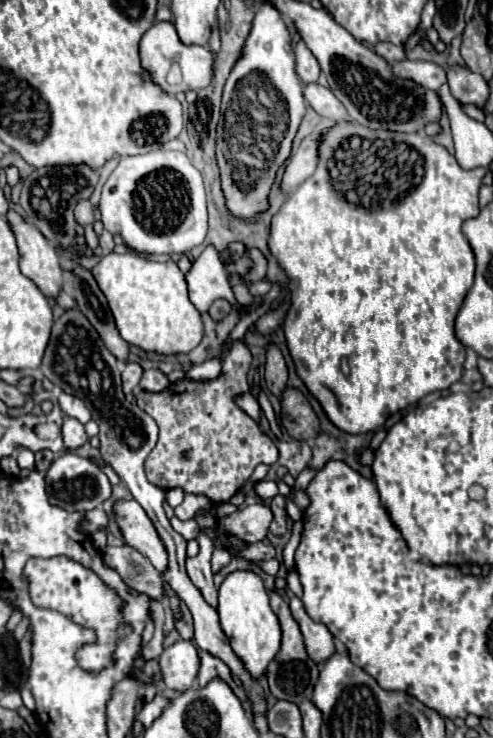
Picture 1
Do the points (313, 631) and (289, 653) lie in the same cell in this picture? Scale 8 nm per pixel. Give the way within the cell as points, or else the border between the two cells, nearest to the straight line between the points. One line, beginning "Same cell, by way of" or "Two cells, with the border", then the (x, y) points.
Two cells, with the border (288, 600), (292, 616), (302, 631), (308, 656), (320, 666)

